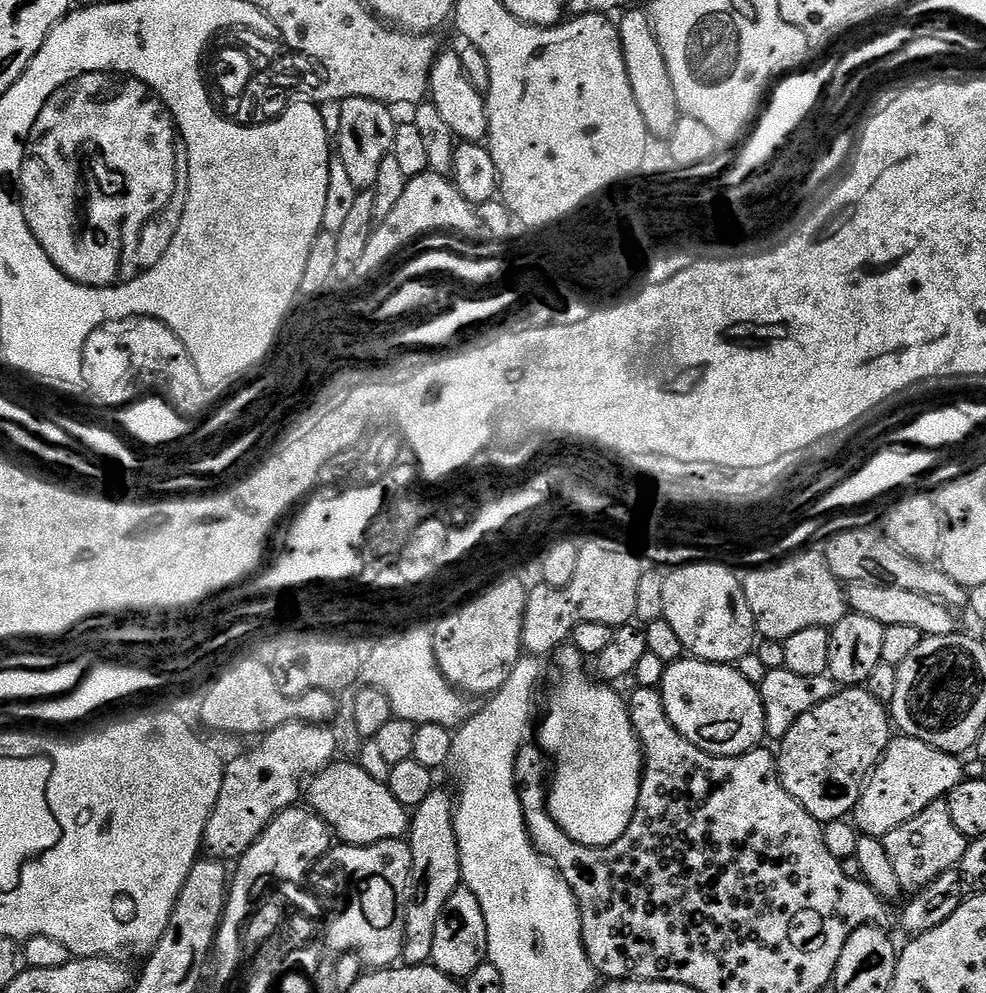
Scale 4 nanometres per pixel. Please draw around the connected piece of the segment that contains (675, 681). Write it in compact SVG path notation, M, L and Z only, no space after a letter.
M685 658L667 665L663 669L664 681L658 684L664 709L674 725L691 744L698 746L711 756L740 756L743 752L757 747L765 739L764 711L760 701L760 689L746 682L735 667L727 664L711 664L705 660Z

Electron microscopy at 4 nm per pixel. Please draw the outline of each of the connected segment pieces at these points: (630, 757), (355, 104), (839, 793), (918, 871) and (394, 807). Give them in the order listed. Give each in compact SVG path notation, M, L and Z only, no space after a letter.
M564 646L555 653L554 661L565 672L560 685L548 696L548 709L544 712L544 721L540 724L539 747L554 761L554 771L550 776L550 787L547 789L548 812L578 842L587 848L605 848L630 826L634 818L634 810L638 806L640 778L644 775L644 752L640 748L640 740L632 725L628 713L627 699L615 692L615 687L595 679L587 680L580 676L580 667L586 664L585 657L577 648Z
M346 98L340 101L340 109L342 118L338 118L338 134L334 137L338 159L346 166L350 182L354 182L357 190L371 190L382 167L382 158L392 154L397 117L392 117L393 109L389 105L370 98Z
M857 686L854 688L841 687L830 698L826 698L826 702L822 702L818 706L814 706L814 710L806 710L806 714L802 714L802 718L798 718L798 722L794 722L794 726L790 726L790 730L784 735L784 739L779 741L778 748L778 771L780 773L780 781L782 786L800 803L814 819L827 822L829 820L845 819L855 809L860 792L864 788L864 782L868 779L871 771L875 768L876 763L882 758L882 754L886 750L889 740L894 735L894 724L890 719L890 712L880 700L874 698L867 687Z
M947 799L930 802L922 814L914 814L910 822L902 822L902 826L890 830L890 834L882 839L886 855L890 858L890 867L894 869L901 889L908 894L915 894L926 885L933 884L942 874L952 872L966 854L970 843L962 830L954 826Z
M333 762L311 777L306 784L307 807L326 821L335 839L361 848L383 840L399 840L409 831L410 812L390 794L383 779L375 780L360 764Z

